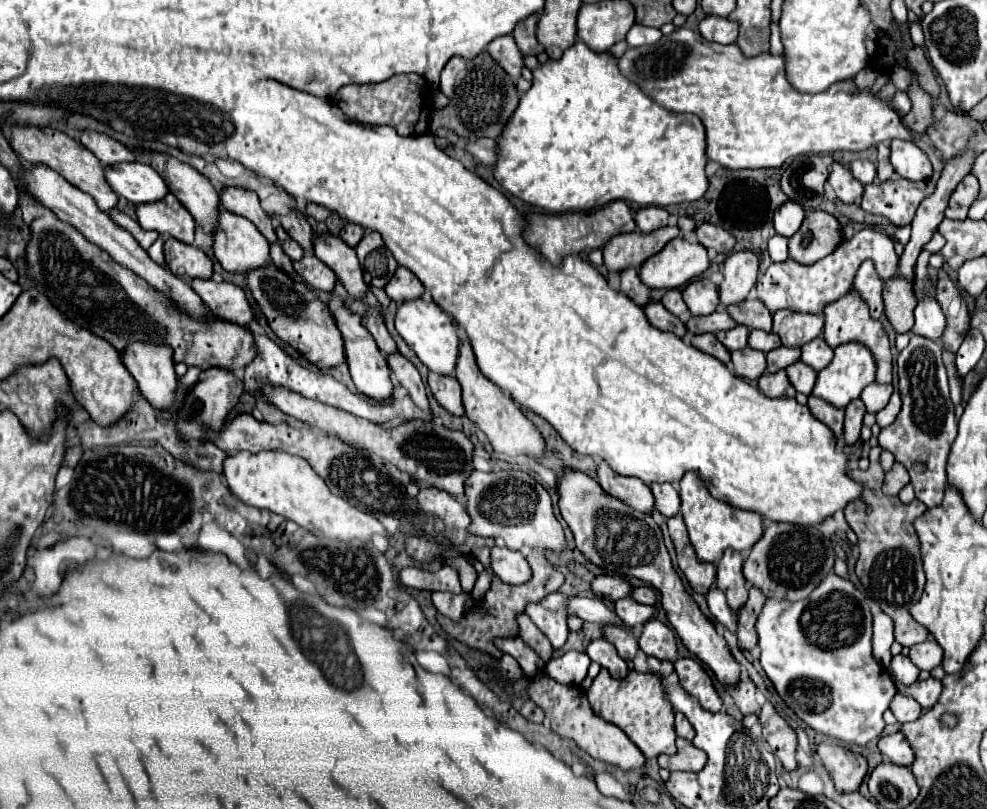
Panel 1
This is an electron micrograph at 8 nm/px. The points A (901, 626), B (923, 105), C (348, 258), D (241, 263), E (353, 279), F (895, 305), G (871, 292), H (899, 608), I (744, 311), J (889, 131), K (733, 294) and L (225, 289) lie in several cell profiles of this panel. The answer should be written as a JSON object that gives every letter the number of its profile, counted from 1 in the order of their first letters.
{"A":1,"B":2,"C":3,"D":4,"E":3,"F":5,"G":6,"H":1,"I":7,"J":8,"K":9,"L":10}

